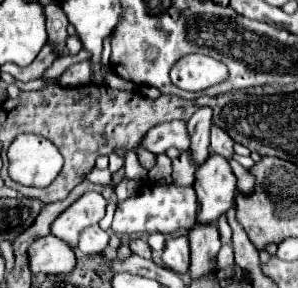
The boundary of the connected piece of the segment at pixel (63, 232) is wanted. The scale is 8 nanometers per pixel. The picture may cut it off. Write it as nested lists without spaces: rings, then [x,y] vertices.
[[[85,193],[81,199],[77,199],[77,203],[69,205],[69,209],[65,209],[55,219],[51,233],[75,247],[79,241],[79,233],[103,219],[105,205],[107,201],[103,199],[103,195]]]

